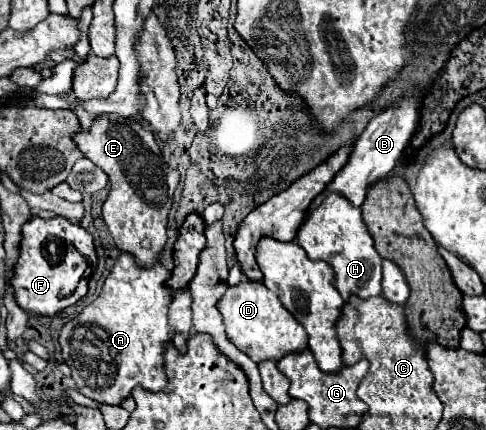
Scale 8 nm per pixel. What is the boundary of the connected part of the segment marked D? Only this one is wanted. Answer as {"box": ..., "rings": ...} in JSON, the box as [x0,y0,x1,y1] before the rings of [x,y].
{"box":[217,278,307,360],"rings":[[[243,278],[237,286],[229,286],[227,292],[217,302],[219,312],[223,314],[227,338],[243,350],[251,360],[279,360],[289,352],[299,352],[307,348],[307,332],[295,320],[295,316],[281,304],[281,300],[271,294],[261,282]]]}

